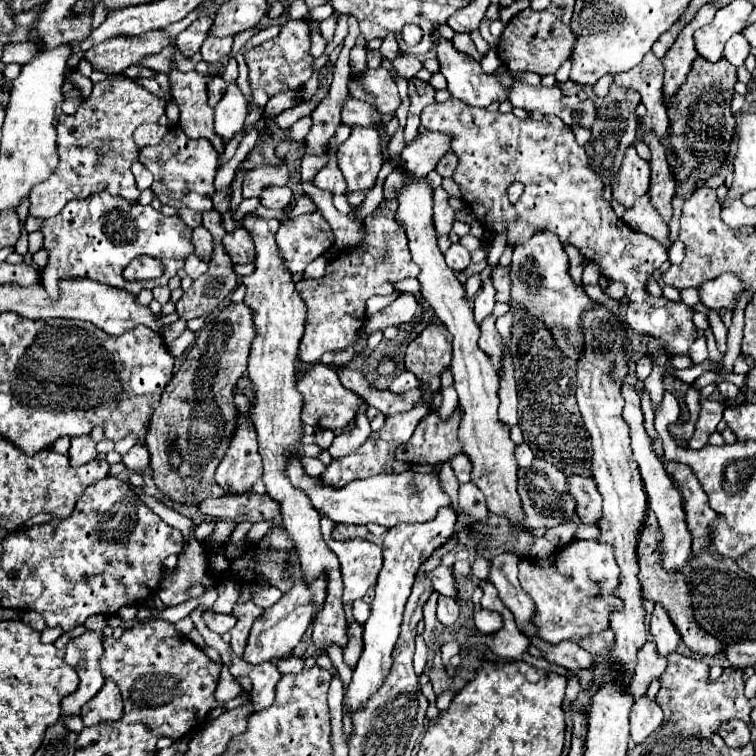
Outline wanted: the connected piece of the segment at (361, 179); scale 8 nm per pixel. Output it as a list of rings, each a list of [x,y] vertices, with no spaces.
[[[354,127],[350,137],[338,145],[338,167],[346,179],[344,195],[374,187],[382,169],[380,137],[372,127]]]

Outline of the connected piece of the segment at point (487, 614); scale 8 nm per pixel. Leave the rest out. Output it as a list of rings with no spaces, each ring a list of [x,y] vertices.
[[[488,609],[474,611],[474,623],[476,623],[478,631],[484,633],[484,635],[492,635],[492,633],[500,631],[502,625],[504,625],[502,615],[496,613],[496,611],[488,611]]]

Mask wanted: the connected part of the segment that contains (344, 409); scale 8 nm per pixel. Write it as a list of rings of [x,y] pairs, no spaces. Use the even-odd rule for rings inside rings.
[[[316,363],[312,365],[298,381],[296,381],[296,389],[300,391],[304,405],[302,405],[302,423],[308,423],[312,427],[320,427],[320,429],[330,429],[330,431],[342,431],[356,415],[358,405],[362,403],[362,399],[348,391],[346,387],[340,385],[336,369],[330,365],[322,365]]]

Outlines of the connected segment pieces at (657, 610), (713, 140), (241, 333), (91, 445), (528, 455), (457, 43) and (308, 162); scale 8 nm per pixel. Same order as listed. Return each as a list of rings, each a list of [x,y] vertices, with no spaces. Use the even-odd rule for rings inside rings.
[[[660,605],[654,607],[652,611],[652,619],[650,619],[650,633],[652,639],[658,645],[658,653],[662,657],[668,657],[672,651],[676,651],[678,643],[680,643],[680,635],[672,623],[672,619],[668,617],[668,611]]]
[[[698,57],[692,63],[686,83],[672,99],[672,105],[668,109],[670,141],[674,145],[676,157],[680,159],[680,165],[674,169],[674,175],[678,181],[682,181],[682,187],[676,191],[676,195],[684,199],[688,199],[690,193],[696,189],[698,179],[714,175],[722,167],[722,163],[726,163],[736,123],[730,111],[734,83],[736,83],[736,67],[730,65],[726,59],[710,63]]]
[[[244,303],[228,305],[222,313],[218,313],[212,321],[208,321],[202,327],[202,331],[198,335],[198,343],[194,343],[194,347],[186,355],[182,367],[172,377],[170,385],[164,389],[160,405],[156,407],[150,427],[148,427],[146,447],[150,453],[150,469],[154,473],[154,483],[166,499],[178,501],[182,505],[200,505],[200,501],[204,501],[208,497],[226,495],[224,489],[220,489],[216,485],[214,471],[216,471],[216,465],[220,463],[220,457],[224,457],[224,453],[228,451],[228,441],[232,441],[232,429],[236,429],[236,413],[238,411],[234,407],[232,395],[234,395],[236,381],[246,371],[250,343],[252,343],[254,335],[256,335],[256,331],[252,325],[252,311]],[[172,443],[176,445],[176,449],[180,449],[180,457],[182,457],[182,463],[176,469],[172,469],[172,465],[168,461],[168,445],[172,445]]]
[[[90,435],[84,437],[74,437],[70,443],[70,463],[74,467],[80,467],[96,457],[96,441],[92,441]]]
[[[520,443],[520,445],[516,445],[516,459],[518,459],[520,467],[528,467],[534,461],[534,453],[530,451],[530,447],[526,443]]]
[[[455,33],[453,45],[457,50],[472,56],[477,61],[483,58],[483,55],[477,51],[470,35],[467,33]]]
[[[306,155],[302,159],[302,181],[312,181],[314,175],[326,165],[326,155],[324,157],[314,157],[314,155]]]

